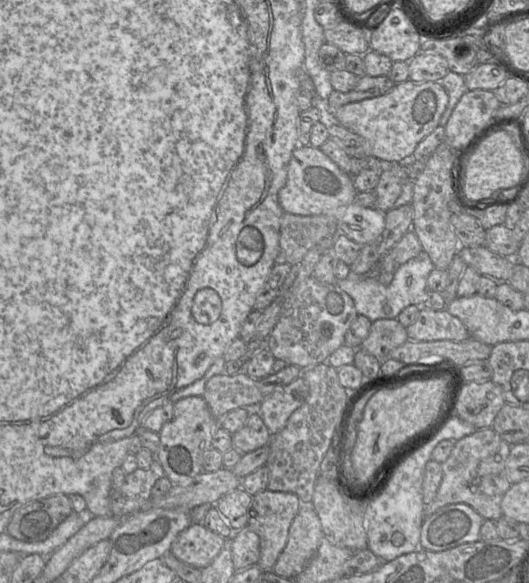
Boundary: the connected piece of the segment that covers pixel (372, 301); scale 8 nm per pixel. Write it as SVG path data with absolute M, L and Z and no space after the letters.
M422 252L414 259L407 261L394 272L390 285L382 285L376 276L350 276L337 280L337 286L345 291L354 301L358 315L367 317L372 323L379 319L397 319L403 309L416 305L421 308L427 299L427 279L435 268L428 254Z

